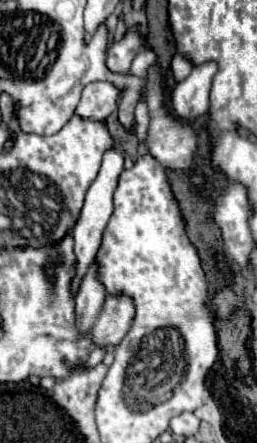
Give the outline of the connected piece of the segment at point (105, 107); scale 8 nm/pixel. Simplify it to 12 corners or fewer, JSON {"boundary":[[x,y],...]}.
{"boundary":[[108,82],[84,88],[76,116],[108,118],[118,106],[120,90]]}

